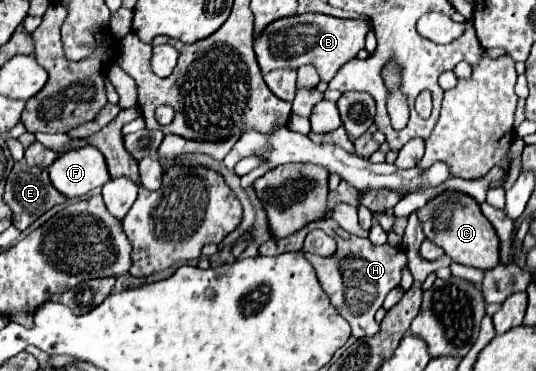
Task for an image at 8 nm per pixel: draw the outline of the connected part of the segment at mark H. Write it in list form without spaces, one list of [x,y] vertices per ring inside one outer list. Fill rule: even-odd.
[[[332,217],[322,219],[322,221],[312,221],[310,225],[306,225],[298,233],[292,233],[290,237],[270,239],[270,241],[262,243],[258,251],[260,251],[260,255],[300,251],[306,233],[310,233],[312,229],[322,229],[336,241],[336,253],[330,255],[330,257],[306,255],[306,259],[314,265],[316,277],[318,277],[322,289],[326,291],[326,295],[330,297],[332,305],[350,323],[352,335],[356,339],[378,333],[380,325],[376,323],[374,313],[382,307],[386,293],[400,283],[400,271],[408,263],[404,251],[400,247],[390,247],[388,243],[386,245],[372,245],[370,239],[362,239],[362,237],[356,237],[356,235],[344,231]]]

